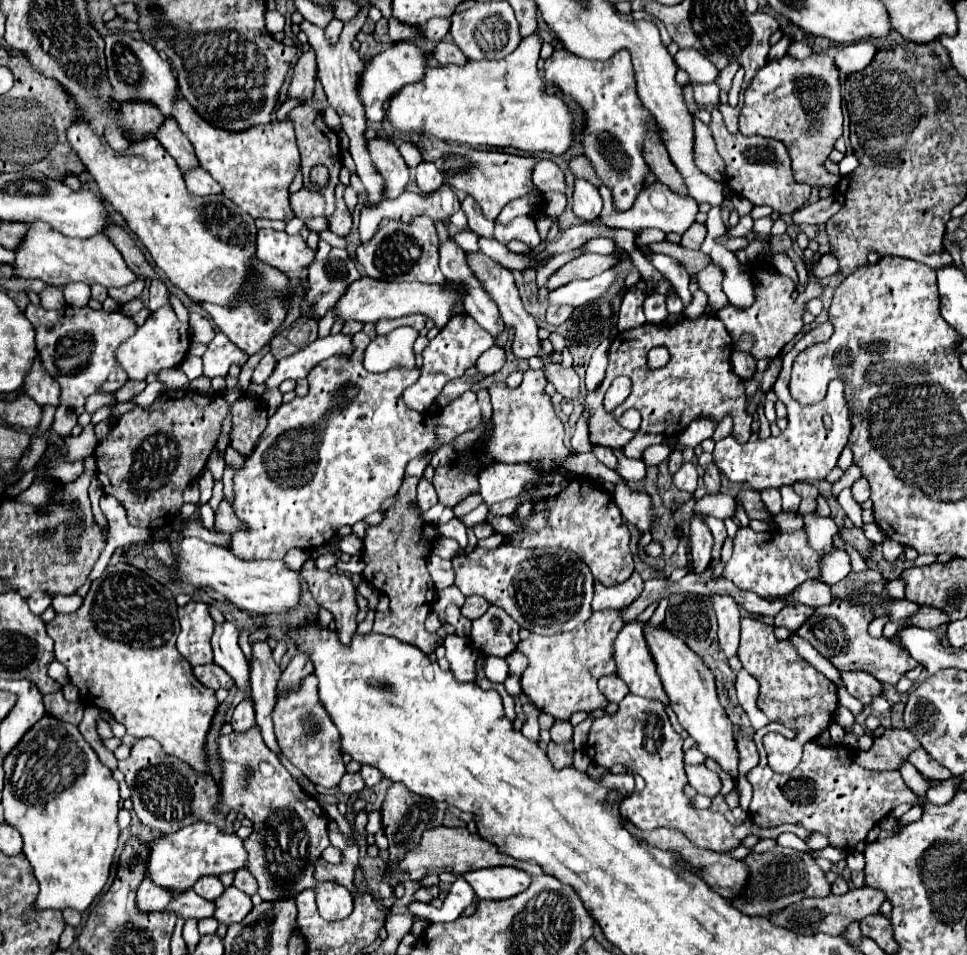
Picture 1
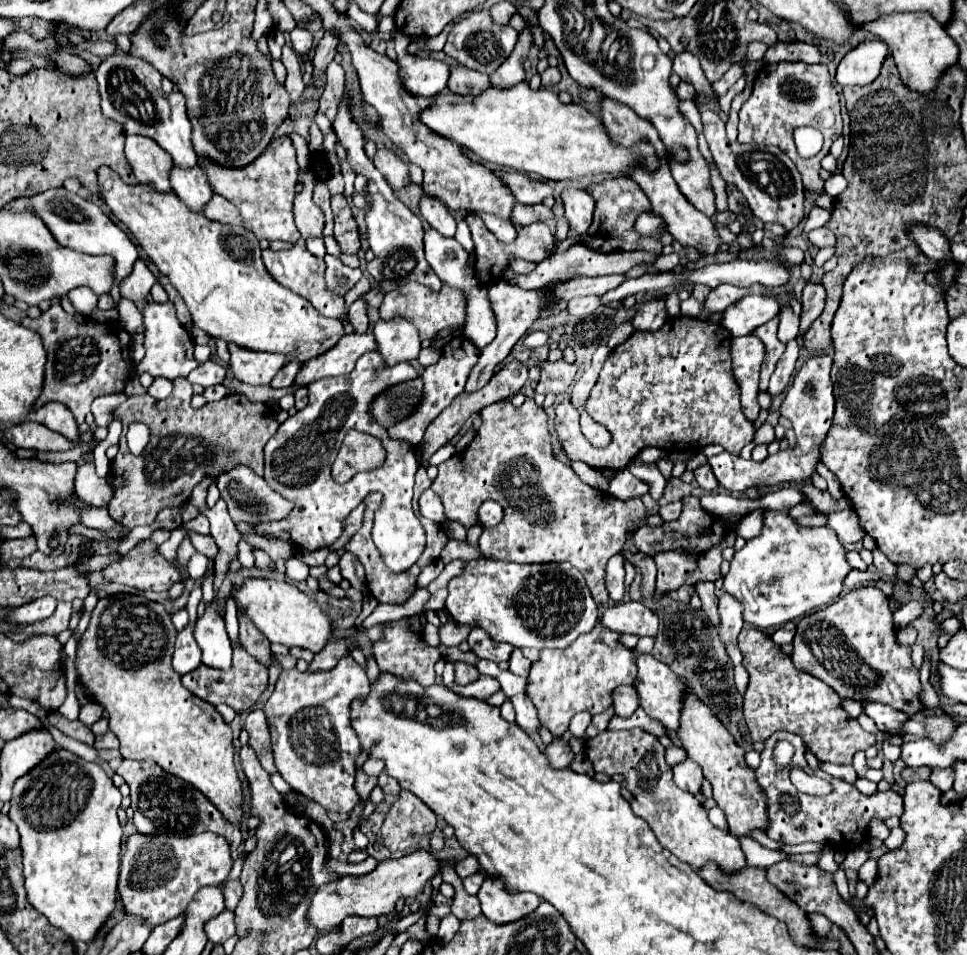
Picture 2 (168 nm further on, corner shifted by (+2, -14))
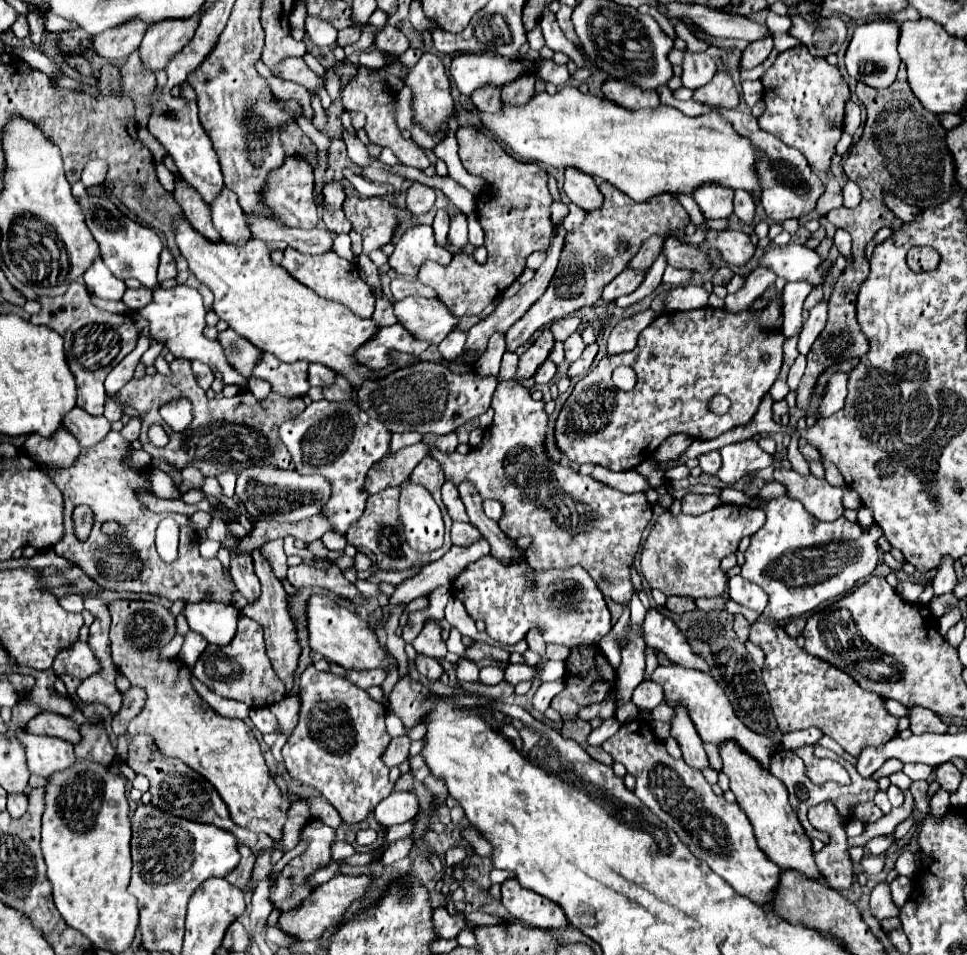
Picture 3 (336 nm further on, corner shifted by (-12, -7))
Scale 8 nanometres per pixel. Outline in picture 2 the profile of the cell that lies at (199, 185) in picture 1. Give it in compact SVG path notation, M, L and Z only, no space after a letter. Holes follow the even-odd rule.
M214 194L210 198L210 202L204 206L202 214L206 218L210 218L210 220L218 220L218 222L224 222L224 224L236 224L236 226L240 226L238 210L232 206L232 202L228 202L220 194Z

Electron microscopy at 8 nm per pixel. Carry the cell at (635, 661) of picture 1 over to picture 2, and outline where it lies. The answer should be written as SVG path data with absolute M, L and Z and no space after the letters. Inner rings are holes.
M638 654L636 664L638 676L634 686L640 708L650 718L660 720L668 730L678 730L684 682L652 654Z

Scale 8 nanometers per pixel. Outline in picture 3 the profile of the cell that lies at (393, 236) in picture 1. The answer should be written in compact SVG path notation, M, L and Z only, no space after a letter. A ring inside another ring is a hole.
M414 225L396 243L396 249L390 255L388 263L392 265L392 269L398 275L416 277L420 265L426 259L432 259L432 261L436 261L440 265L448 265L452 261L450 253L436 245L432 227L428 227L428 225Z

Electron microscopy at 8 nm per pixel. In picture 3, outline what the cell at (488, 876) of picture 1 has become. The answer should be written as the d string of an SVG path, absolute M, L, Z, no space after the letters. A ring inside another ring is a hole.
M508 879L502 883L502 903L504 907L522 923L540 929L568 929L568 919L556 903L550 899L522 889L516 879Z

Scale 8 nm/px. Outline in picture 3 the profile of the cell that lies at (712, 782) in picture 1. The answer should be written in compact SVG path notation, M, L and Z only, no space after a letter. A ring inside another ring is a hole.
M674 707L674 717L670 721L670 727L672 727L672 737L678 741L680 749L682 749L682 755L684 755L684 761L690 765L690 767L696 767L696 769L702 769L708 765L708 757L706 757L706 751L704 751L704 743L690 719L690 715L686 713L686 707Z

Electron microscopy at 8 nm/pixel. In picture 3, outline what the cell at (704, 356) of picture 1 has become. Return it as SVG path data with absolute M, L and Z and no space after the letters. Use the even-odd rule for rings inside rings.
M772 283L760 299L738 313L732 313L728 309L702 307L658 315L654 323L650 323L650 327L640 333L634 351L622 355L606 355L598 367L594 367L576 383L554 425L558 449L578 465L596 463L610 471L626 471L650 459L656 447L670 435L684 433L694 439L714 439L736 425L748 423L782 367L782 345L786 337L780 331L768 331L760 325L760 313L776 295L776 285ZM764 353L770 355L768 361L762 361ZM618 365L628 365L636 371L636 387L628 393L616 389L612 383L612 371ZM714 395L726 395L732 401L732 407L726 415L716 415L708 409L708 401Z

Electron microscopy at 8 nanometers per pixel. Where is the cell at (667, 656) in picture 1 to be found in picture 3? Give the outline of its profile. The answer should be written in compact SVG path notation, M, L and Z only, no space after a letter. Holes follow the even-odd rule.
M732 741L720 747L720 757L724 761L722 771L730 777L730 789L736 795L742 811L748 815L758 839L758 847L768 855L768 859L772 859L772 863L776 863L782 871L798 871L806 879L822 879L822 873L814 863L812 841L806 831L802 831L796 811L788 803L788 791L784 783L778 781L772 773L764 771L760 763L756 763Z

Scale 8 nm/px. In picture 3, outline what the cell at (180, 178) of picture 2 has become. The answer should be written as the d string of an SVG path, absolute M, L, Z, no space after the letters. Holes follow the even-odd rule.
M224 189L210 205L210 209L212 209L214 227L222 235L222 239L226 243L246 245L246 241L252 237L252 231L248 219L244 217L242 207L236 201L236 195L230 189Z

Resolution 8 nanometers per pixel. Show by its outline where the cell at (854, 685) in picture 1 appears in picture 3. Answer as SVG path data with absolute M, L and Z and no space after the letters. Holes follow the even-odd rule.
M912 707L910 709L910 729L916 735L926 733L926 731L948 733L948 725L938 715L934 715L932 711L926 711L924 707Z

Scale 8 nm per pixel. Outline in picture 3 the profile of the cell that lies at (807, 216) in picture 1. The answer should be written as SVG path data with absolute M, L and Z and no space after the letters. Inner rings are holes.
M838 229L836 235L834 235L834 243L838 247L838 251L842 253L842 257L852 263L852 239L850 239L850 233L846 233L844 229Z

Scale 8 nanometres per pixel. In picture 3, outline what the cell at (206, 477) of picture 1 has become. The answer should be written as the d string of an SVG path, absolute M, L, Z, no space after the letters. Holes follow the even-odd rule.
M222 473L222 475L218 475L216 477L218 479L218 483L220 483L220 487L222 487L222 493L226 495L226 497L234 497L234 485L236 485L236 473Z

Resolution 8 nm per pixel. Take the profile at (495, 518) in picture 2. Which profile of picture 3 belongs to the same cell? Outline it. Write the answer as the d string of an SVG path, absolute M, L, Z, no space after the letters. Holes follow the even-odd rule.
M484 499L484 513L486 513L486 517L496 521L502 515L502 505L498 501L494 501L494 499Z

